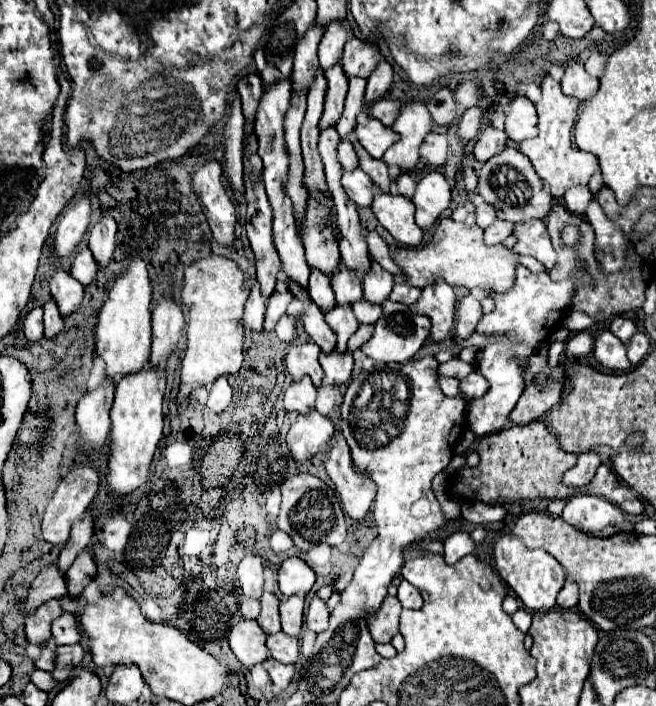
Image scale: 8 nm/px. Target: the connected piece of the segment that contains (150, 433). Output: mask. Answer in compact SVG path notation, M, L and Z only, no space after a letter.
M146 363L140 371L124 375L116 385L116 397L110 411L110 457L108 457L108 485L112 493L126 495L138 489L150 473L150 463L164 425L164 391L166 391L166 363L152 367Z

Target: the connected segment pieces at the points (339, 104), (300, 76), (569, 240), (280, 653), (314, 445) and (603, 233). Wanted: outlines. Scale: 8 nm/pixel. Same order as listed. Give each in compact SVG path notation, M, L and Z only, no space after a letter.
M340 63L332 65L332 69L326 69L326 79L328 79L328 93L326 93L326 101L324 101L320 129L326 129L328 125L338 123L342 109L344 109L346 93L348 93L348 77Z
M312 23L308 33L296 43L294 49L294 69L292 69L292 83L294 91L308 91L312 85L312 79L318 69L318 45L326 29L320 29L320 25Z
M566 225L562 229L562 243L568 245L568 247L576 247L580 245L580 239L582 239L582 233L580 233L580 227L578 225Z
M284 631L274 633L266 641L272 657L280 663L296 663L300 653L300 641L298 637L288 637Z
M316 409L308 415L298 415L292 423L286 443L296 461L306 461L320 451L334 435L334 423Z
M592 199L586 207L586 219L592 223L596 231L596 259L600 261L602 269L606 273L616 273L624 265L624 251L626 241L622 237L622 231L606 219L600 205Z

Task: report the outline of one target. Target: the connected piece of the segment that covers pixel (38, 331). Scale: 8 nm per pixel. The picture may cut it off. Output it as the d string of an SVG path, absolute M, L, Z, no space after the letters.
M34 307L26 319L24 319L24 335L28 341L38 341L44 335L44 323L42 323L42 307Z

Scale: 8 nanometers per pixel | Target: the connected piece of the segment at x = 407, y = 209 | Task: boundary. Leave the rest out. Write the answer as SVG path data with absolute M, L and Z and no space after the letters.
M378 193L372 201L372 211L380 225L406 247L416 247L422 241L422 229L414 221L414 205L404 195Z

